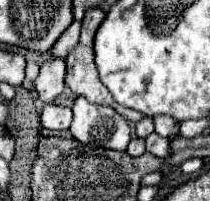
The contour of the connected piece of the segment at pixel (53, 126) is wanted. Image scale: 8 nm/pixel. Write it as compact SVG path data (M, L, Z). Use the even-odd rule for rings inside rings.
M48 104L42 110L42 126L52 132L64 132L70 128L72 122L72 110L66 106Z

